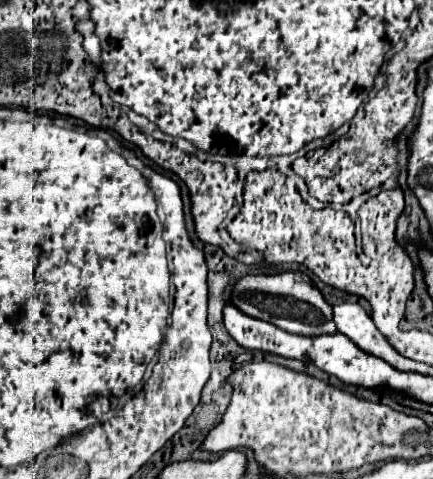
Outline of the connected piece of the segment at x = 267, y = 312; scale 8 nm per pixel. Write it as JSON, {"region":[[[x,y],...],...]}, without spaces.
{"region":[[[280,272],[280,274],[248,274],[232,286],[230,302],[238,306],[240,312],[256,320],[270,322],[286,332],[302,336],[334,334],[336,326],[332,322],[330,304],[322,298],[320,290],[314,286],[304,272]]]}

